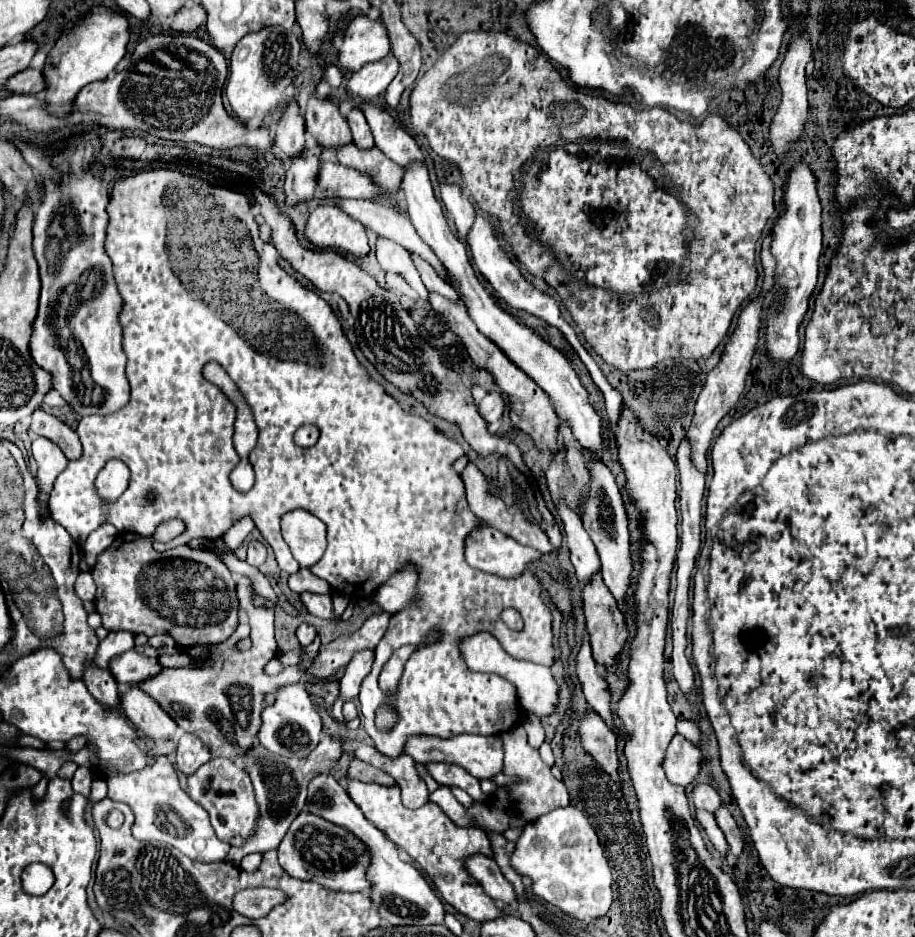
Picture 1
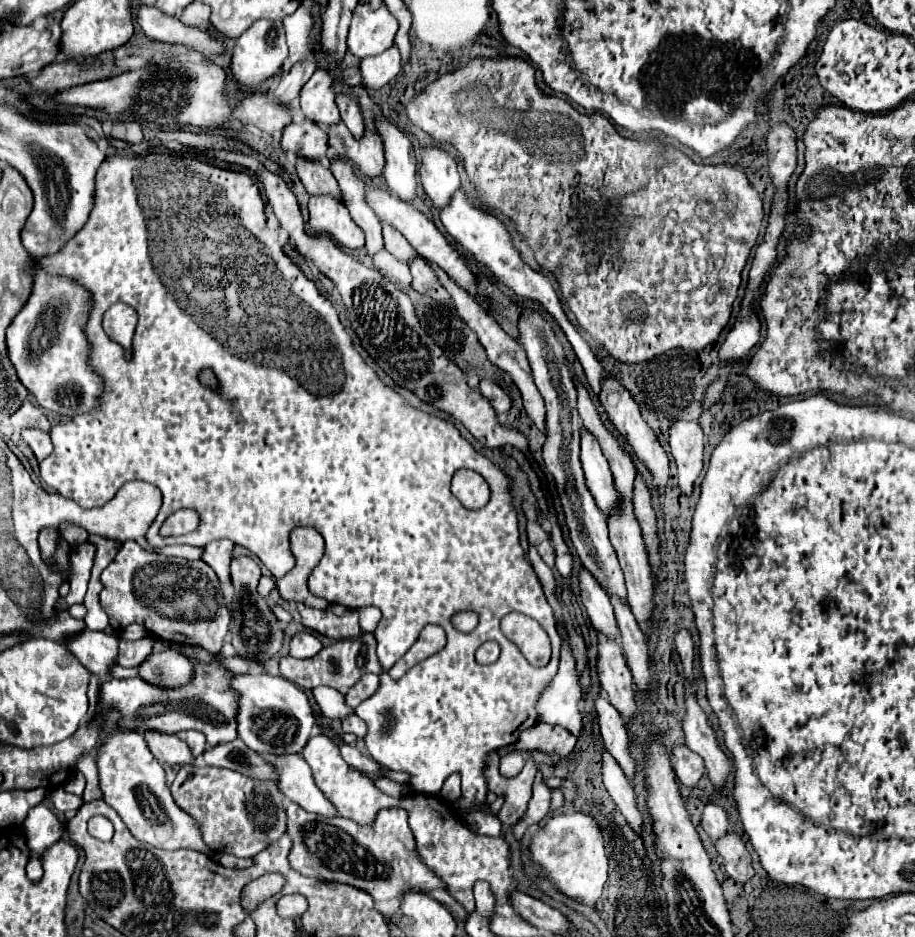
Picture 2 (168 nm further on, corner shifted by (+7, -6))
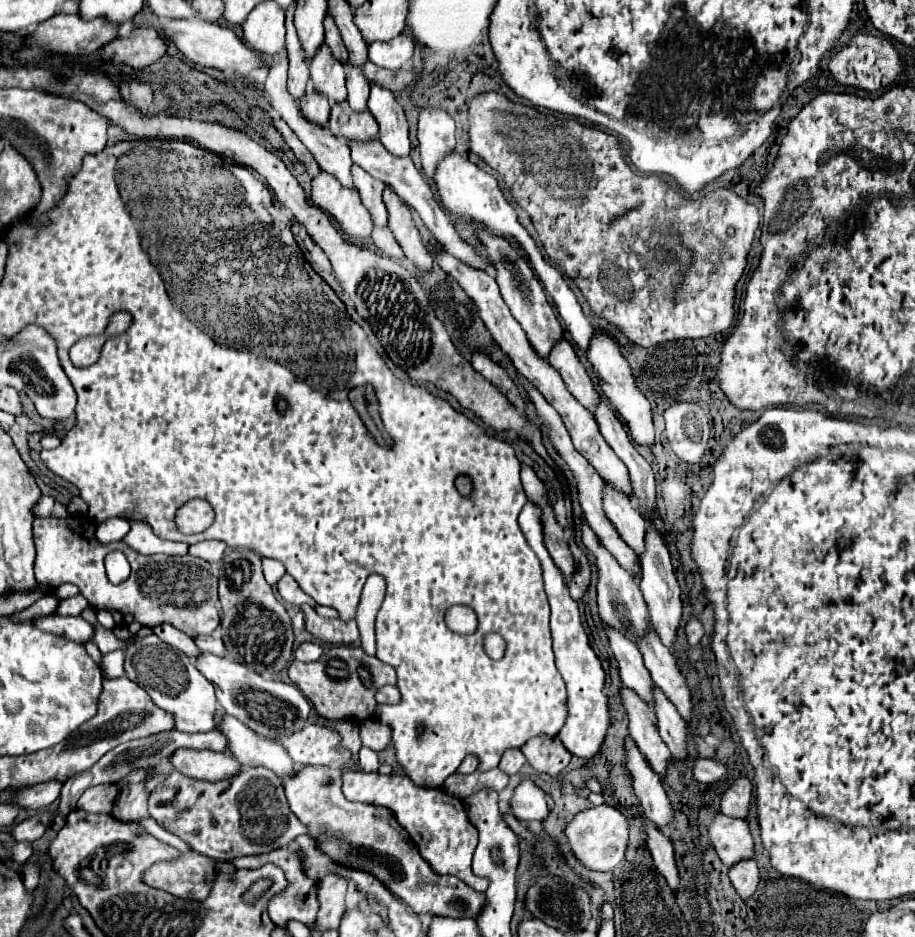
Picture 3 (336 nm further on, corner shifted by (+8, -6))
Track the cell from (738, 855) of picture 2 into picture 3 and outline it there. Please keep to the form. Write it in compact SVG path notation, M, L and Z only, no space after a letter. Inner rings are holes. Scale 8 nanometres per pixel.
M744 859L730 867L730 881L742 899L748 899L756 891L758 879L760 879L760 873L754 859Z

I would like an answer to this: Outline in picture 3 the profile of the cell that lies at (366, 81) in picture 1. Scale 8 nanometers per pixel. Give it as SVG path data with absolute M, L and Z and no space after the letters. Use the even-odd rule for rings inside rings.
M402 33L394 37L390 43L372 43L368 47L368 59L384 69L402 69L414 53L414 41L410 35Z

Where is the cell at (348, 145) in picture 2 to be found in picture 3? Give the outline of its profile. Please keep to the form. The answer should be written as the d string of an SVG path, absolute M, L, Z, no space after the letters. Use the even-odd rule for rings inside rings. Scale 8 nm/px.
M336 103L330 113L328 129L344 141L372 141L378 137L378 123L370 115L370 111L364 111L362 115L354 115L350 111L348 103Z

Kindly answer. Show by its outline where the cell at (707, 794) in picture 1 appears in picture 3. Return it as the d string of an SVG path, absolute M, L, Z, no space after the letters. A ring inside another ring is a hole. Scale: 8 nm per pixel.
M716 813L708 827L710 841L720 855L720 859L730 867L738 863L738 859L752 857L752 837L748 823L744 819L734 819L724 813Z

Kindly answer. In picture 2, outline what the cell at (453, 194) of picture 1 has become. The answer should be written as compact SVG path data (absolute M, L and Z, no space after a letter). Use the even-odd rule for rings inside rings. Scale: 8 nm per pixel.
M439 145L421 147L419 175L425 193L437 207L443 207L459 187L457 161Z

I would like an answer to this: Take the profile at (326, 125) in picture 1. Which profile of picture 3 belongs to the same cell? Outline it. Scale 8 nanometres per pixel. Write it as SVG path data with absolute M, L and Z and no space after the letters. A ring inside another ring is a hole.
M322 45L322 51L310 61L310 81L316 93L328 97L330 103L342 103L346 99L344 67L330 59L330 51Z

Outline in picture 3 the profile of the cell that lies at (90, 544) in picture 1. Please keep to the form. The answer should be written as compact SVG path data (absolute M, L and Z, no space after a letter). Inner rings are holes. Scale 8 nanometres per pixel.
M74 595L74 597L60 601L54 613L56 615L80 615L82 609L86 609L86 607L88 607L88 601L82 595Z

